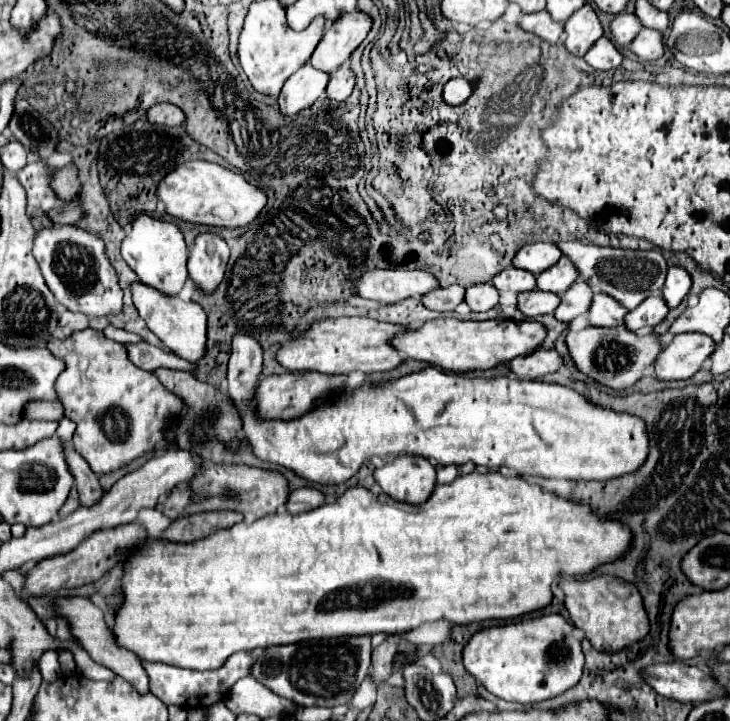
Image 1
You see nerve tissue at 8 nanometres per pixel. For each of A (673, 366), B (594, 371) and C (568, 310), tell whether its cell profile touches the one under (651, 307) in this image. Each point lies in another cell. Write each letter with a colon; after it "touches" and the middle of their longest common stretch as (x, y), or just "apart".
A: apart
B: touches (634, 331)
C: apart

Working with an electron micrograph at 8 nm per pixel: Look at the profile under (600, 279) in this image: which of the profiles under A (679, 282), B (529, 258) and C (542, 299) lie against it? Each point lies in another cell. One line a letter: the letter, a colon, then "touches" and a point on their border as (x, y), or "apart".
A: touches (664, 280)
B: touches (559, 248)
C: apart

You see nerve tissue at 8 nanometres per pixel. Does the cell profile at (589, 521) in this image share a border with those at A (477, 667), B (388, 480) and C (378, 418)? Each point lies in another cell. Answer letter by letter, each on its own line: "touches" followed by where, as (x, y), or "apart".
A: touches (514, 619)
B: touches (410, 503)
C: touches (486, 469)

